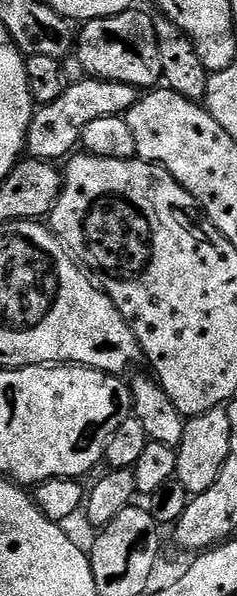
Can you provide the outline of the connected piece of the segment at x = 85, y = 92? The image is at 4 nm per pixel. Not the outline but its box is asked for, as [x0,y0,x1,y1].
[26,77,140,160]

